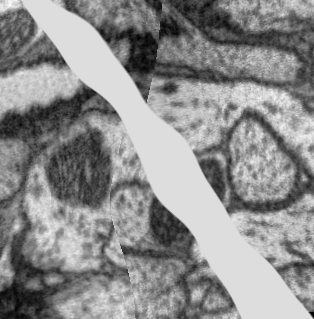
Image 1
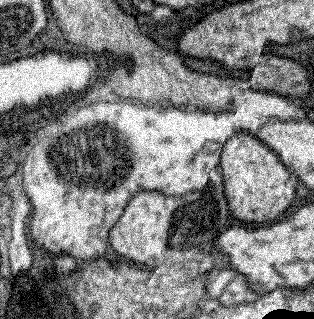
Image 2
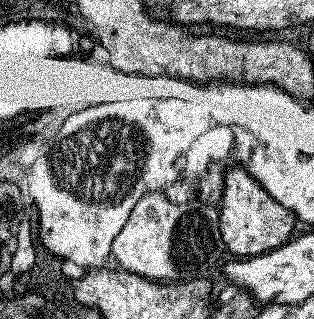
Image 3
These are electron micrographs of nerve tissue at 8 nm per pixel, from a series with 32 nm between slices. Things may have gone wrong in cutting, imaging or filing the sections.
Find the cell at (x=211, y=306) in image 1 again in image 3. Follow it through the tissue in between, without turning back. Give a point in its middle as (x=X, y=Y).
(x=241, y=309)

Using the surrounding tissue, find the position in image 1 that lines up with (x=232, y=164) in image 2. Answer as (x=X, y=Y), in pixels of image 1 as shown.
(x=240, y=149)

